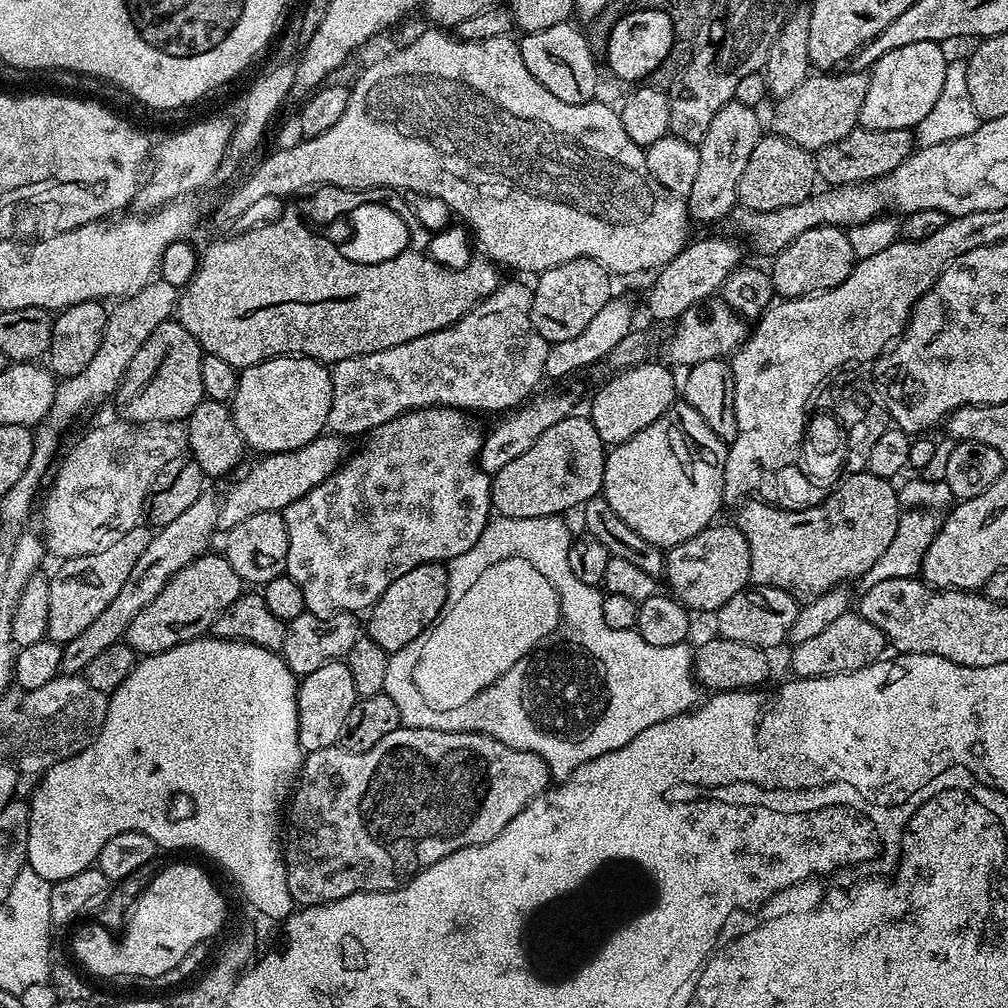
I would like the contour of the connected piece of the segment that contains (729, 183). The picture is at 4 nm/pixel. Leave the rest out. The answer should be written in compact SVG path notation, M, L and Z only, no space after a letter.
M733 98L726 106L722 106L722 110L718 110L718 114L714 114L714 122L710 122L710 130L706 130L706 134L700 139L698 174L694 178L694 186L690 186L690 194L686 198L688 215L695 223L697 220L700 224L712 224L715 220L730 215L732 207L737 207L738 181L742 179L742 174L746 170L746 161L750 159L750 154L754 150L754 146L758 146L762 135L758 113L756 108L740 104Z

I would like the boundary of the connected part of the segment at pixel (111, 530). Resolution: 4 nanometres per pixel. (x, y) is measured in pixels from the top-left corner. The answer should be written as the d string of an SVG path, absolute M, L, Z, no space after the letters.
M112 420L92 428L68 453L63 453L54 475L52 489L48 492L48 521L44 524L42 539L49 553L60 556L61 561L75 556L85 556L114 546L126 530L137 527L146 512L148 491L158 478L158 470L174 458L185 455L188 447L188 430L180 422L131 422Z

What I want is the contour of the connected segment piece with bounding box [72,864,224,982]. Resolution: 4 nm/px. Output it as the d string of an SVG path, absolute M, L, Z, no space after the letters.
M172 864L162 869L133 902L120 940L115 940L100 924L87 924L80 926L85 928L78 929L72 940L72 952L80 959L79 967L85 973L141 976L156 982L166 970L174 970L194 946L219 934L224 924L224 896L198 865Z

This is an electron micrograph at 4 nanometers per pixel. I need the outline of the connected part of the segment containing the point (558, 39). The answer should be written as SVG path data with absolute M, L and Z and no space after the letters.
M572 22L521 35L518 43L526 70L530 70L530 74L534 74L534 78L554 94L554 98L562 98L562 102L571 104L586 104L597 99L596 60L592 57L587 38Z

